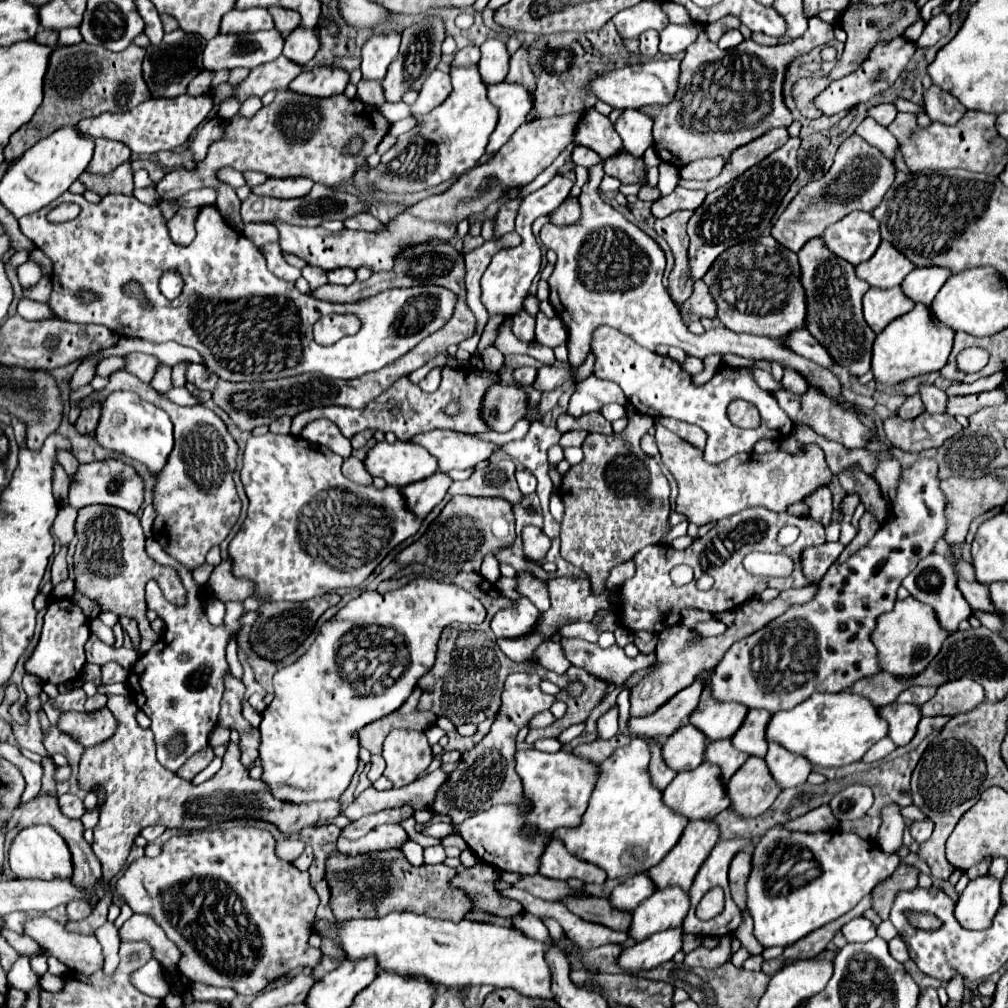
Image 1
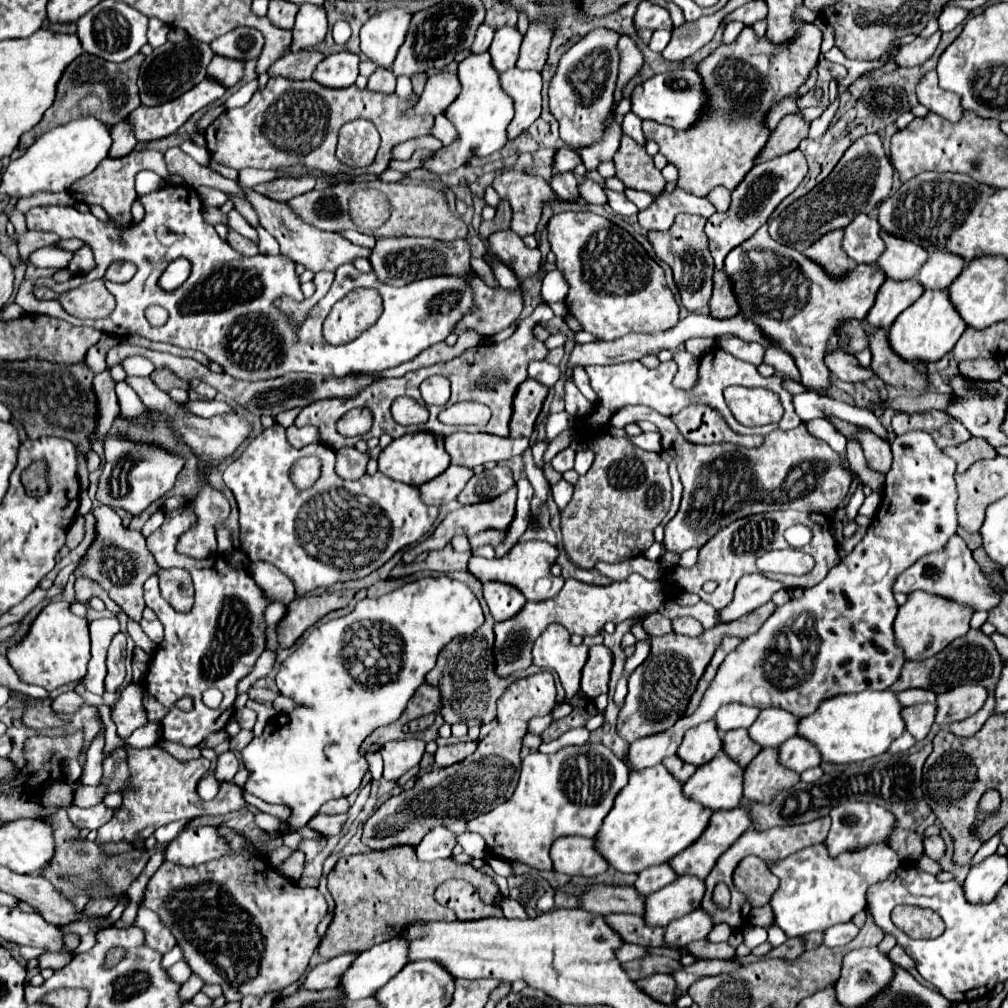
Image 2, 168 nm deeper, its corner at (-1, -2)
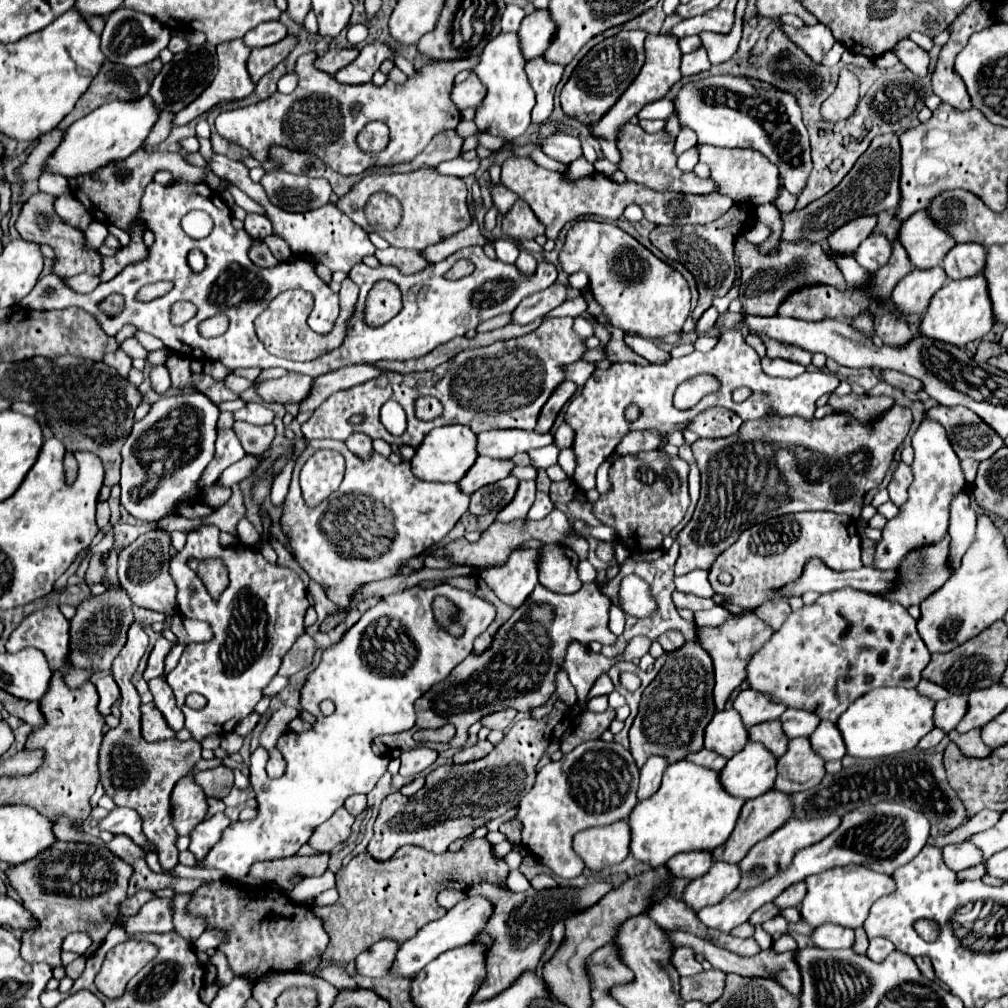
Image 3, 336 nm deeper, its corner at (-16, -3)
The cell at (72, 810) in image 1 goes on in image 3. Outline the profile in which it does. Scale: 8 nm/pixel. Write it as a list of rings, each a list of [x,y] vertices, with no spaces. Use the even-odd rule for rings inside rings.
[[[114,808],[112,812],[108,812],[106,818],[98,822],[98,828],[108,830],[112,834],[128,834],[136,844],[142,844],[142,848],[154,850],[142,832],[140,814],[132,808]]]

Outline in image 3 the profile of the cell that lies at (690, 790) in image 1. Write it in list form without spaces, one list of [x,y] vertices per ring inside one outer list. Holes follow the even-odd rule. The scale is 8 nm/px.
[[[748,742],[734,754],[720,772],[724,790],[732,796],[750,800],[768,792],[776,778],[776,758],[756,742]]]

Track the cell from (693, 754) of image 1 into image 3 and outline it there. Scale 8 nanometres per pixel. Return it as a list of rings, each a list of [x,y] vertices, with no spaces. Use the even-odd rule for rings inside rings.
[[[732,708],[716,712],[704,732],[704,748],[724,758],[738,754],[746,742],[748,732],[744,724],[740,724],[740,716],[736,716],[736,710]]]

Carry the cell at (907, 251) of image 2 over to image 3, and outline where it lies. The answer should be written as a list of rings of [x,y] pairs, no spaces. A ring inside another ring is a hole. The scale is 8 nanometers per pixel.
[[[916,212],[904,220],[898,232],[898,242],[906,248],[912,266],[918,270],[940,266],[954,246],[954,240],[946,232],[940,232],[940,228],[928,220],[926,212]]]

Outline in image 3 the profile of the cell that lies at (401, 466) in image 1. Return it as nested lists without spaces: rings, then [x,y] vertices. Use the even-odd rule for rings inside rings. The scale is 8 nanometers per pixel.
[[[460,424],[454,426],[440,426],[432,430],[422,444],[416,448],[414,458],[410,460],[412,472],[416,478],[426,482],[458,482],[468,468],[476,462],[476,434],[470,428],[464,428]]]

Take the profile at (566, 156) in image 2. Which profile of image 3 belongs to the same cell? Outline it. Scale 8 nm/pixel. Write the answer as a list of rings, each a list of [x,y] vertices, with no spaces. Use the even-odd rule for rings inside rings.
[[[558,134],[558,136],[550,136],[544,144],[542,150],[546,156],[562,162],[562,164],[572,164],[572,160],[578,160],[582,156],[582,146],[580,140],[576,136],[570,134]]]

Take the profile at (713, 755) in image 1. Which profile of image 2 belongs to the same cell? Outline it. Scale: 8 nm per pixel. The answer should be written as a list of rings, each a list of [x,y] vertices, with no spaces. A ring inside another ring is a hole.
[[[733,729],[733,731],[727,731],[723,737],[723,751],[731,755],[745,769],[751,763],[751,759],[757,757],[761,747],[757,747],[757,743],[749,739],[747,729]]]

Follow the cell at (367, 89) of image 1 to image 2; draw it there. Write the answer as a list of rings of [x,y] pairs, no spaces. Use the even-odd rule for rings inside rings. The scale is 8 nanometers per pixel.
[[[379,67],[379,69],[369,77],[367,89],[371,89],[371,91],[381,91],[381,93],[393,93],[393,91],[395,91],[395,75],[393,75],[393,71]]]

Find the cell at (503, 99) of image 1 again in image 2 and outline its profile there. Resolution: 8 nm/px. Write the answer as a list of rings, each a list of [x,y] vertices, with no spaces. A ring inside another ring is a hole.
[[[513,67],[501,73],[501,85],[515,101],[515,117],[509,125],[509,139],[515,139],[541,113],[541,73]]]

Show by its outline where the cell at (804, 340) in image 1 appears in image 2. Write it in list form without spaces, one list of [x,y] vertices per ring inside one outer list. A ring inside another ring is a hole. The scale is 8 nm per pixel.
[[[835,351],[825,357],[825,365],[833,375],[837,375],[841,381],[847,383],[863,383],[869,379],[875,379],[873,369],[865,369],[859,365],[859,361],[843,351]]]

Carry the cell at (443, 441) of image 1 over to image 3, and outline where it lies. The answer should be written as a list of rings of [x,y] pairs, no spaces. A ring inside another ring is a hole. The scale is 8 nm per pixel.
[[[488,430],[480,432],[476,452],[494,460],[510,460],[518,452],[528,452],[534,448],[548,446],[554,438],[552,434],[524,432],[524,430]]]

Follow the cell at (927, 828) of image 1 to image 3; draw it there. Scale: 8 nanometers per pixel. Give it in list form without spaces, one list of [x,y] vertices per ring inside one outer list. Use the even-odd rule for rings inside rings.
[[[970,842],[948,844],[948,846],[942,848],[942,854],[944,854],[944,864],[954,872],[970,868],[970,866],[976,866],[976,864],[982,862],[980,850]]]

